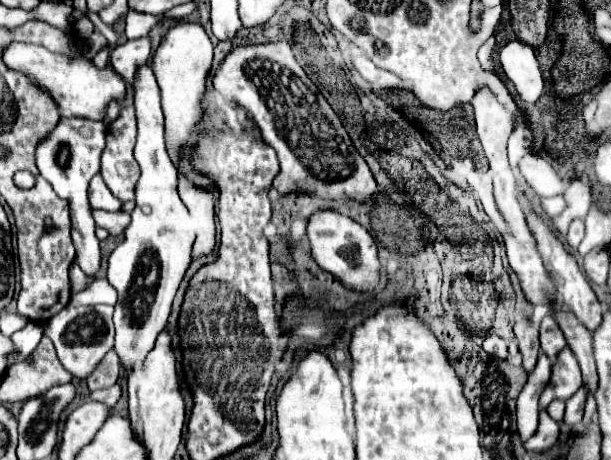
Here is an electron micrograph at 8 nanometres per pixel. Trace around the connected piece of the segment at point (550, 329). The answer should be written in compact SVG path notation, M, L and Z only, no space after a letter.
M545 315L545 317L543 317L539 335L541 335L541 349L543 349L543 353L547 353L551 359L555 359L557 353L567 345L565 339L563 339L563 333L559 331L559 325L555 323L555 319L553 319L551 315Z

